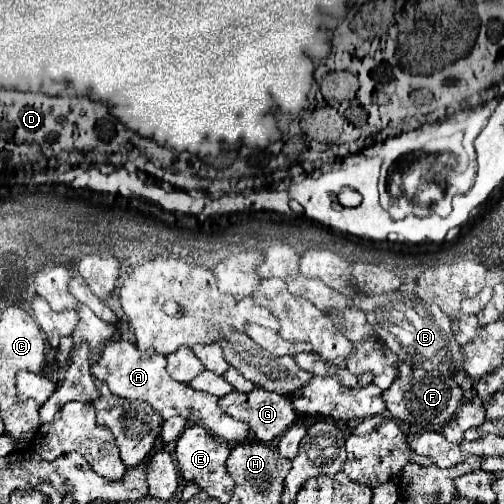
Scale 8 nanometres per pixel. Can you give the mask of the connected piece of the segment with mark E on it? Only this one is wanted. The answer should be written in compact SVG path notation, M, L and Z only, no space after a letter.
M201 426L187 428L179 436L177 446L175 446L175 462L177 462L177 468L179 468L181 476L187 482L197 484L203 492L207 492L211 498L215 498L219 502L227 502L231 498L233 486L235 486L235 482L231 480L231 476L227 474L227 468L225 468L225 462L227 462L229 454L231 454L229 444L223 442L223 440L217 440L215 436L211 436Z

